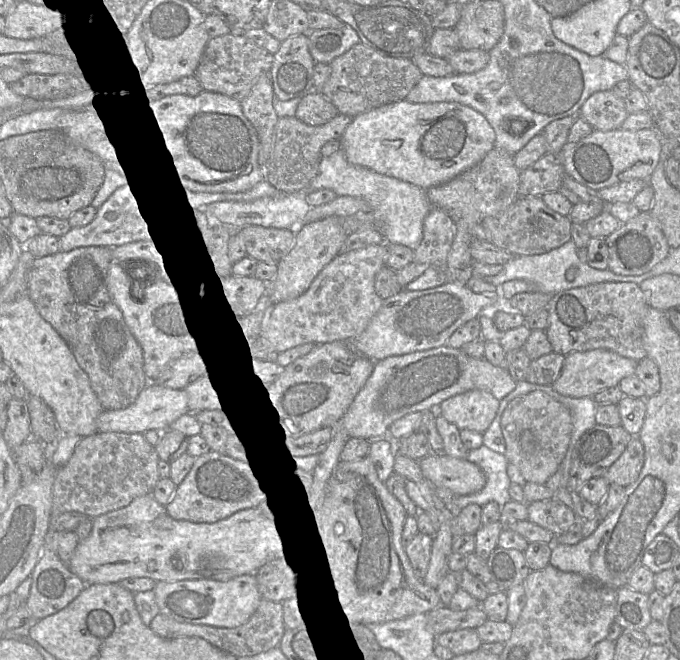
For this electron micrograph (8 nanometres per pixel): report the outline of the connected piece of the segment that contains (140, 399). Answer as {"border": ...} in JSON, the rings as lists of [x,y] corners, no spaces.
{"border":[[[150,382],[130,406],[120,410],[104,409],[96,420],[97,432],[145,433],[149,430],[165,431],[180,416],[189,413],[185,389],[171,389]]]}

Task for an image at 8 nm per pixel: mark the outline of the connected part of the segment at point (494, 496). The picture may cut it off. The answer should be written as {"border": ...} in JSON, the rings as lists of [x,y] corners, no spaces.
{"border":[[[484,444],[468,451],[466,460],[479,466],[485,474],[485,486],[477,493],[457,495],[455,504],[463,509],[470,504],[484,506],[488,502],[497,502],[501,507],[511,501],[509,487],[511,481],[507,475],[508,461],[503,454],[499,454]]]}

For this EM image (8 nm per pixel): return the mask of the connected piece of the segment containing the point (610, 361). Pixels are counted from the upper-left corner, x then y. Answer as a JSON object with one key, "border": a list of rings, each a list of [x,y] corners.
{"border":[[[604,349],[572,352],[564,358],[561,372],[551,386],[563,396],[592,398],[605,389],[618,386],[623,378],[634,375],[638,362]]]}

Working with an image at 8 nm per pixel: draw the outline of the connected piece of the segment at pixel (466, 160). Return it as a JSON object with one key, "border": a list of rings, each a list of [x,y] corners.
{"border":[[[404,99],[354,117],[340,138],[340,149],[351,164],[427,190],[449,182],[480,163],[494,148],[495,140],[495,132],[487,119],[466,105],[458,102],[412,103]]]}

